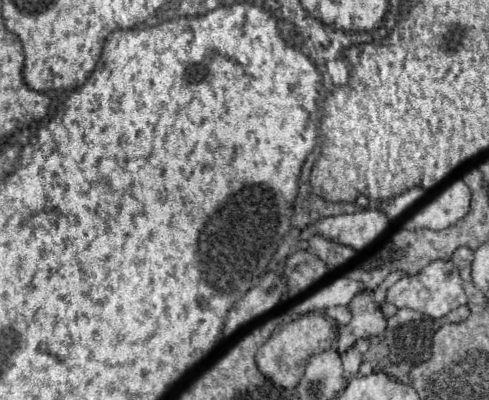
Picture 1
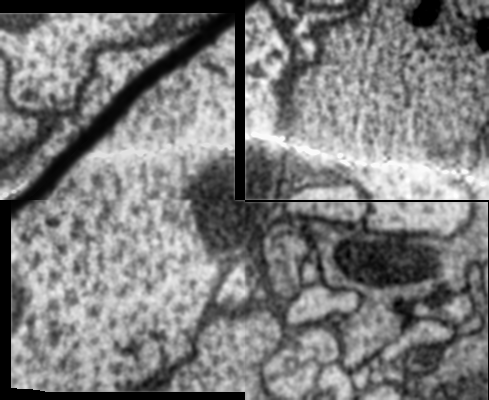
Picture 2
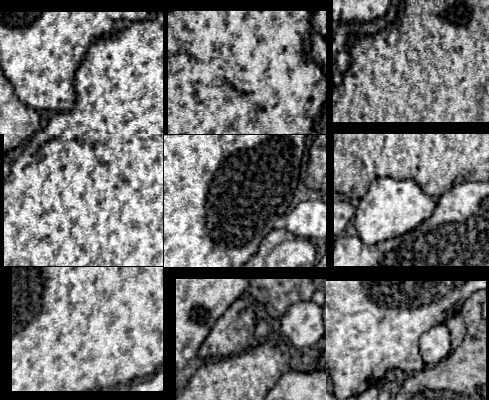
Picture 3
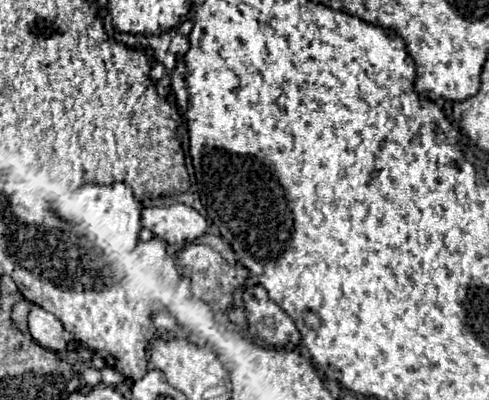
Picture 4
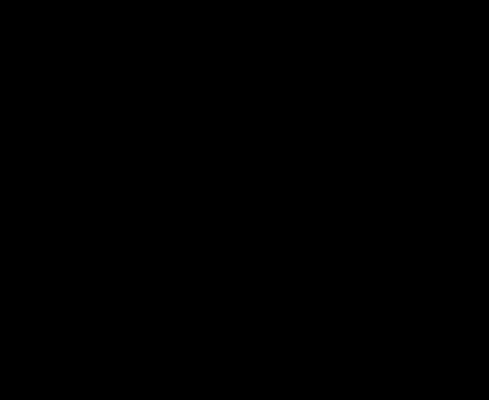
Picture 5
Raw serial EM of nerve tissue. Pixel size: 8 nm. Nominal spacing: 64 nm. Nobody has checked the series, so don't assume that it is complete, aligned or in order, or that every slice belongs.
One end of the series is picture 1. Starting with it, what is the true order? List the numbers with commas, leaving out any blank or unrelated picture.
1, 2, 4, 3

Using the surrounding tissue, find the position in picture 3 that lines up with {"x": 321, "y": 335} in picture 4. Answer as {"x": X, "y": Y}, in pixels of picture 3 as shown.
{"x": 184, "y": 342}

